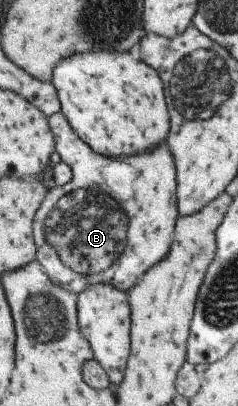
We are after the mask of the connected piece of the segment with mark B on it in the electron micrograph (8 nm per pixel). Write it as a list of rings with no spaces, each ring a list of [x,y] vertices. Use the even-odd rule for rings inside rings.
[[[60,112],[52,114],[47,119],[49,130],[52,132],[54,138],[54,151],[60,156],[60,161],[69,166],[72,175],[69,182],[66,182],[63,186],[49,189],[45,193],[42,203],[34,214],[32,235],[36,246],[35,259],[39,261],[43,272],[53,285],[60,286],[75,294],[79,294],[87,285],[99,283],[107,283],[119,290],[127,292],[127,290],[138,281],[138,278],[143,276],[143,273],[145,273],[147,269],[150,269],[153,265],[157,265],[157,262],[162,260],[163,256],[167,254],[172,236],[174,235],[174,224],[179,216],[175,204],[176,172],[173,166],[172,154],[167,150],[167,144],[163,142],[163,146],[155,145],[153,149],[147,149],[142,153],[135,153],[131,156],[117,158],[104,157],[94,153],[93,150],[75,134],[75,131],[69,126],[67,119]]]

